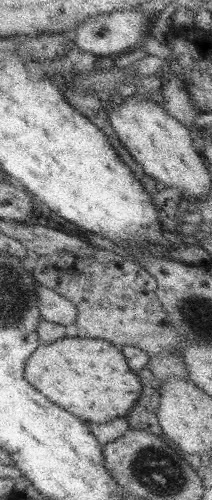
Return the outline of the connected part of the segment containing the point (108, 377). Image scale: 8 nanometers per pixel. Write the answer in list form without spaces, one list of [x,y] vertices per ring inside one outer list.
[[[57,338],[54,342],[38,345],[26,362],[24,379],[63,410],[72,412],[74,416],[82,418],[83,421],[90,420],[90,422],[102,424],[118,416],[124,417],[132,411],[132,406],[142,396],[142,388],[144,388],[138,374],[128,368],[124,354],[118,350],[118,347],[111,342],[101,338]]]

